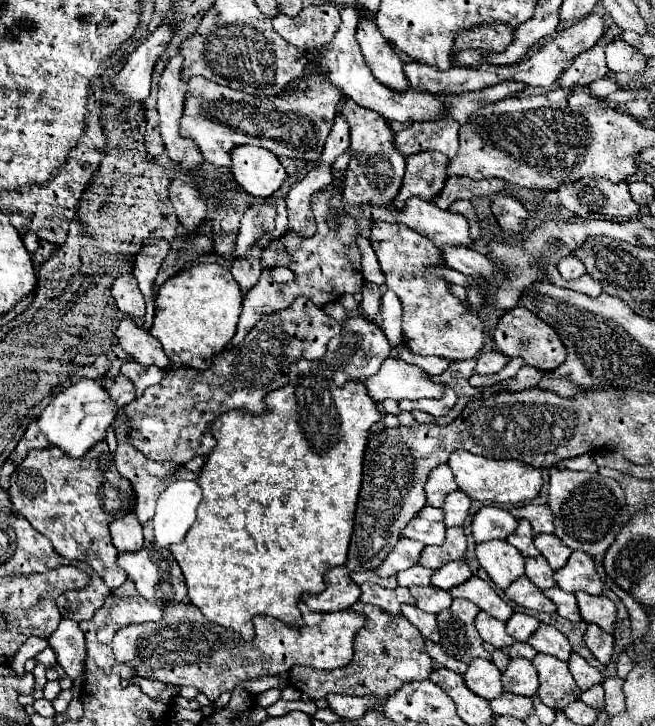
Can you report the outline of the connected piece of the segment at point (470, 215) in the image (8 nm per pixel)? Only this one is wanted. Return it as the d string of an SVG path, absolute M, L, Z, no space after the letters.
M457 200L457 202L453 202L453 204L449 206L449 210L463 214L463 216L467 218L469 226L471 226L471 236L473 236L473 238L479 236L479 218L477 218L475 208L473 208L473 204L471 204L469 200Z

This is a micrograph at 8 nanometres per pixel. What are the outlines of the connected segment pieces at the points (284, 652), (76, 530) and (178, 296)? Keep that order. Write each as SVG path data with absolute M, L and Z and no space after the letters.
M181 602L167 606L159 622L121 628L113 638L113 654L119 664L129 664L143 678L175 686L195 686L211 702L215 702L221 692L233 690L243 680L283 674L295 664L317 670L347 666L353 656L353 636L365 620L351 610L325 614L311 612L303 602L299 602L299 610L303 628L283 624L271 616L255 616L255 638L245 642L233 630L209 622L197 606Z
M97 442L83 458L71 458L55 446L29 450L27 458L11 476L9 498L15 512L27 518L37 532L45 534L57 554L67 560L83 560L91 564L109 588L119 588L125 582L127 574L119 566L99 566L99 558L103 562L115 562L119 554L115 546L111 546L109 524L135 510L131 482L117 472L107 442Z
M201 262L169 278L159 288L155 298L155 320L149 332L161 342L167 358L173 364L183 364L197 370L209 368L211 358L219 354L235 336L237 320L241 314L241 300L243 294L229 268Z

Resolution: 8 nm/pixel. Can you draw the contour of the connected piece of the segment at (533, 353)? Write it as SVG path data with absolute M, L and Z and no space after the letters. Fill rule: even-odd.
M523 306L509 310L499 320L499 324L495 328L495 344L497 344L499 352L503 352L505 356L523 358L527 366L533 366L539 370L555 370L565 360L565 346L559 340L559 336L555 334L555 330Z

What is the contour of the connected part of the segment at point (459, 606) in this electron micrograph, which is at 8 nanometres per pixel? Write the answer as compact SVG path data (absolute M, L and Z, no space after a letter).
M455 598L447 610L437 614L437 622L439 622L439 630L441 630L441 642L439 642L441 648L449 656L453 656L465 664L469 664L475 658L491 660L491 656L483 648L483 640L473 624L477 612L479 612L479 608L473 602Z

